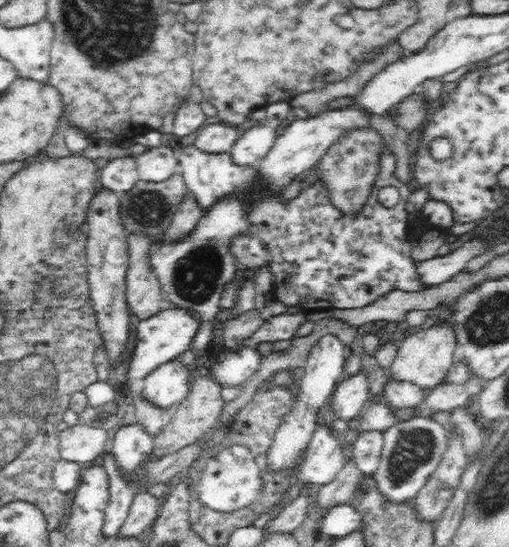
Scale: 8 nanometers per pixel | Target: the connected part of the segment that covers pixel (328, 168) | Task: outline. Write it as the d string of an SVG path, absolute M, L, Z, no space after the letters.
M371 125L359 130L352 130L347 136L341 137L321 157L318 162L317 177L320 176L330 192L331 202L343 212L357 212L367 200L375 174L378 173L379 146L386 143Z

